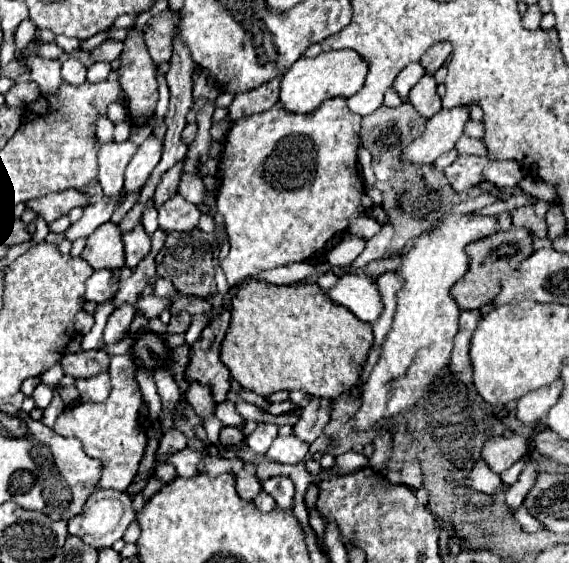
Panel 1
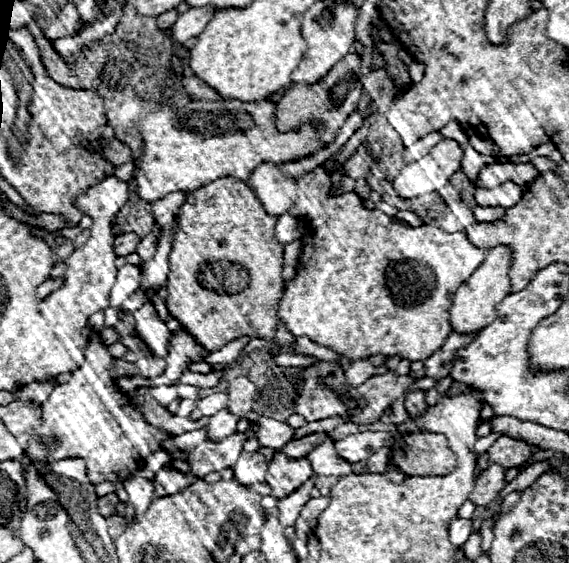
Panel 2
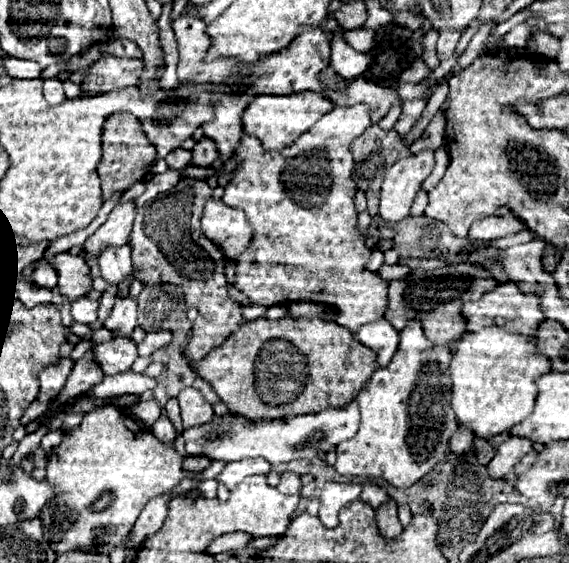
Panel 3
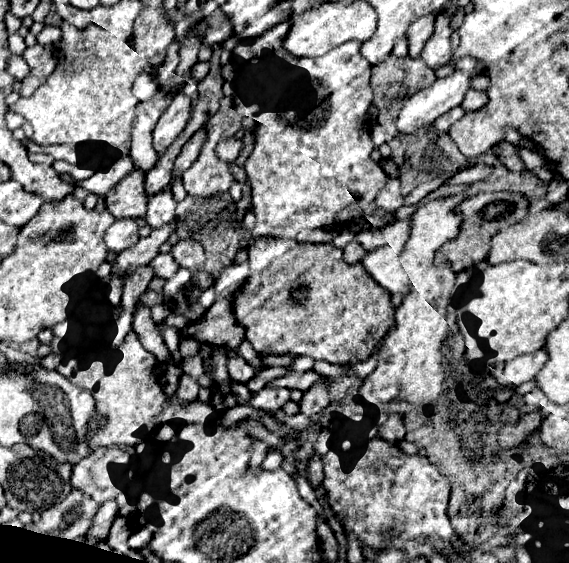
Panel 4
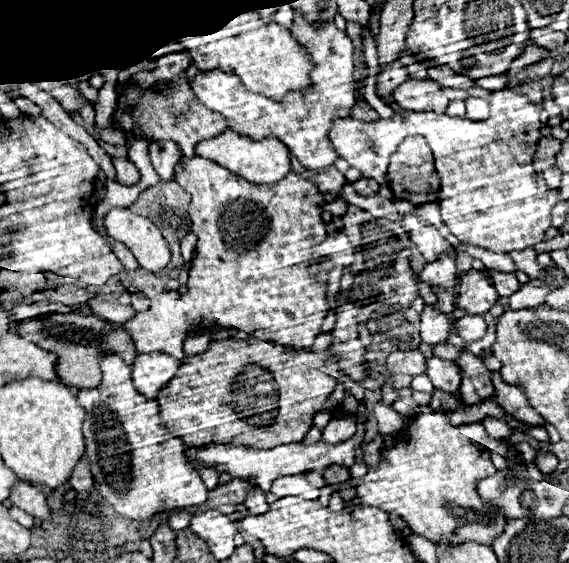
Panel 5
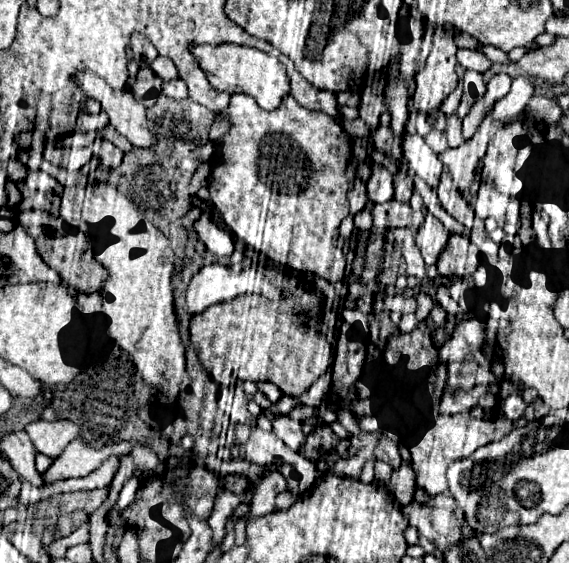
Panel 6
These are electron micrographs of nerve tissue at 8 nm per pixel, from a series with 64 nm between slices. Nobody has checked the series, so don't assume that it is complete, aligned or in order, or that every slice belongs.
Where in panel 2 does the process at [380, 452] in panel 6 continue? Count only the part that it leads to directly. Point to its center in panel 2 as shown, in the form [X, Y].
[123, 367]

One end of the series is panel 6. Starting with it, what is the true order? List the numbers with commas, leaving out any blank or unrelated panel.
6, 1, 4, 2, 5, 3

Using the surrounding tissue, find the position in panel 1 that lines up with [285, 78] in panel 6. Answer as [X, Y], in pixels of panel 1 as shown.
[289, 80]

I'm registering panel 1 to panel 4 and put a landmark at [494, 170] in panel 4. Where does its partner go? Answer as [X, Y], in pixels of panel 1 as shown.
[490, 213]

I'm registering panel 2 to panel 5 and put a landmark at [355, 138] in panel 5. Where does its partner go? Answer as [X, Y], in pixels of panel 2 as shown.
[466, 407]

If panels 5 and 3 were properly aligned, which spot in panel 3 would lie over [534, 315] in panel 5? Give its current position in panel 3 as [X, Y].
[25, 307]

